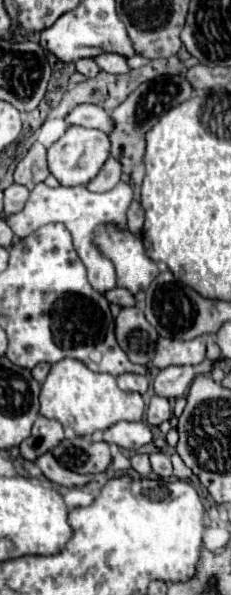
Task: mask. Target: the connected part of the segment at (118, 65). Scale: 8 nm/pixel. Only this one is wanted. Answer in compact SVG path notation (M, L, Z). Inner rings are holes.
M100 53L94 57L94 61L98 63L98 67L106 73L128 73L128 65L126 65L126 59L122 55L116 55L116 53Z

